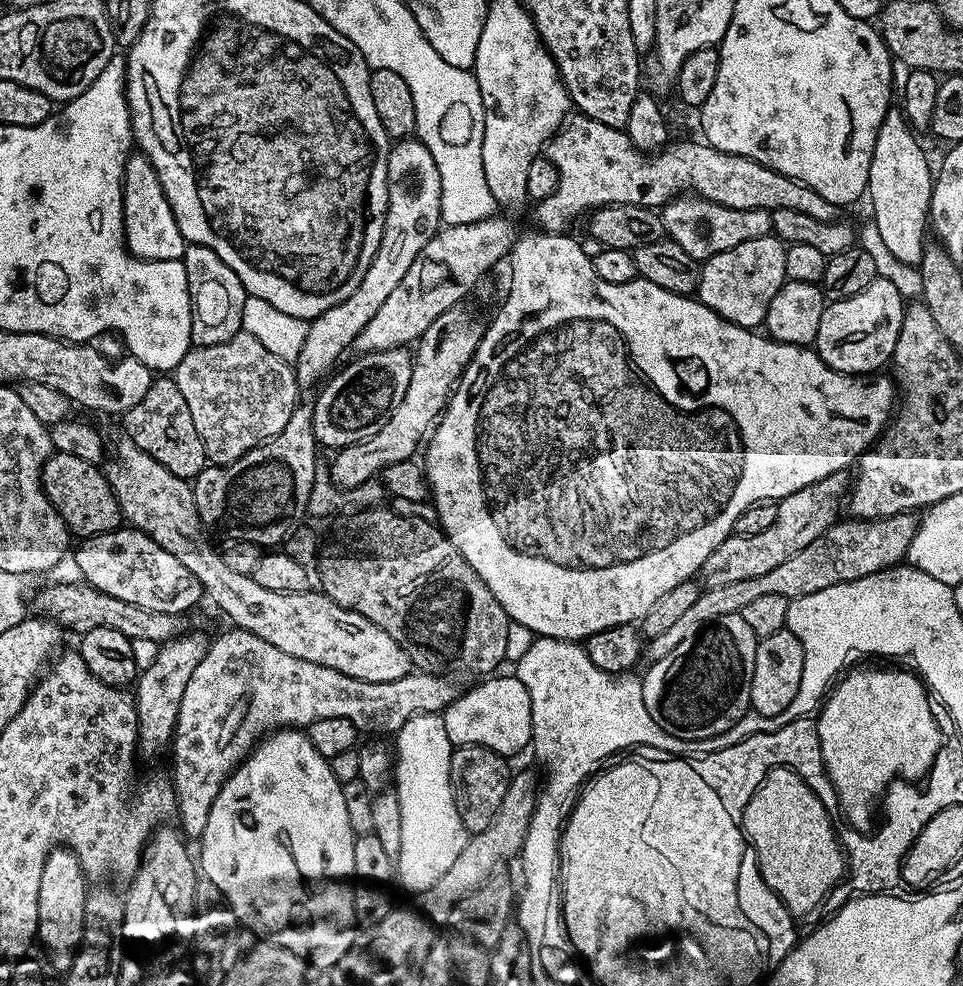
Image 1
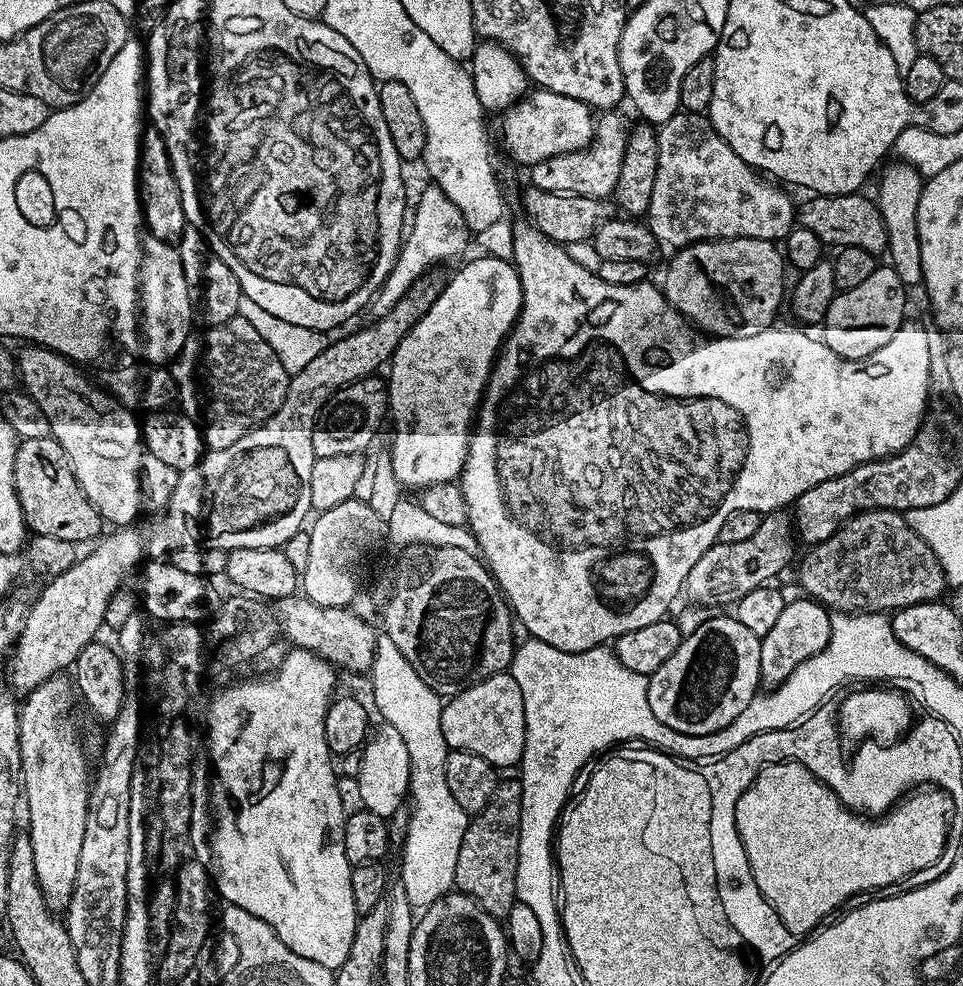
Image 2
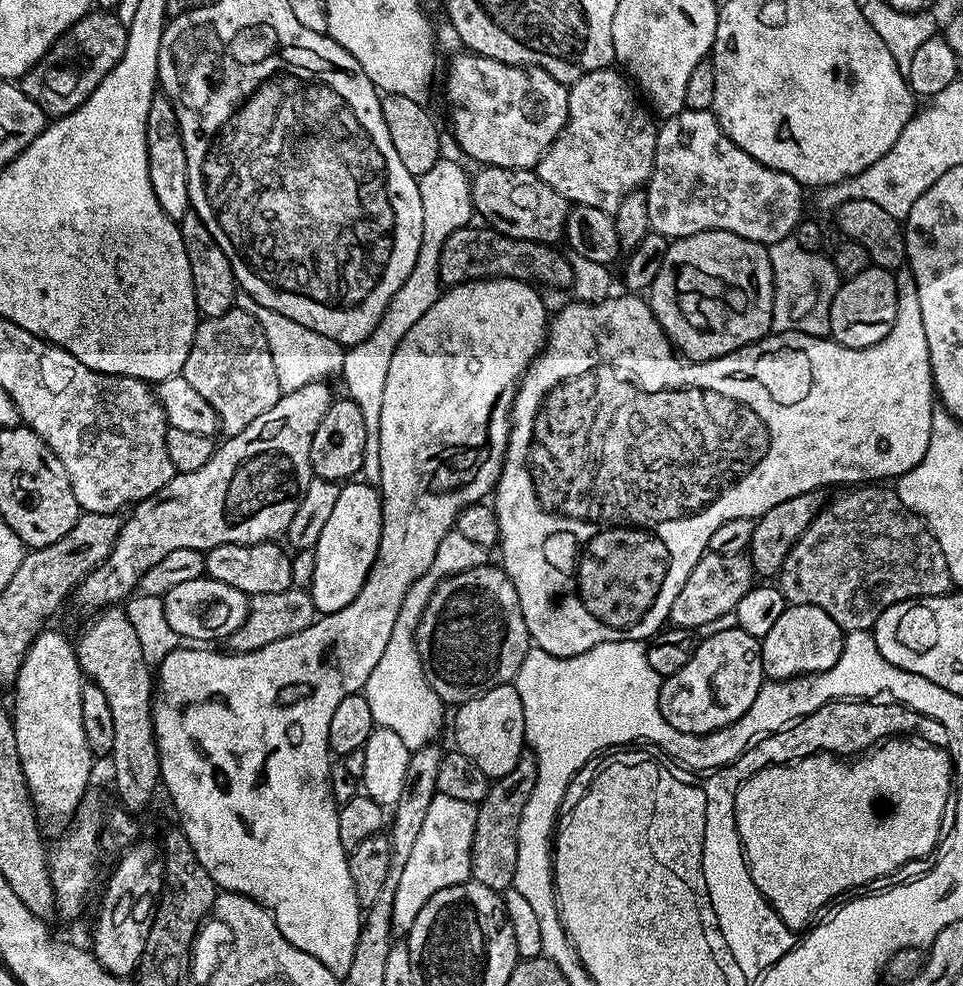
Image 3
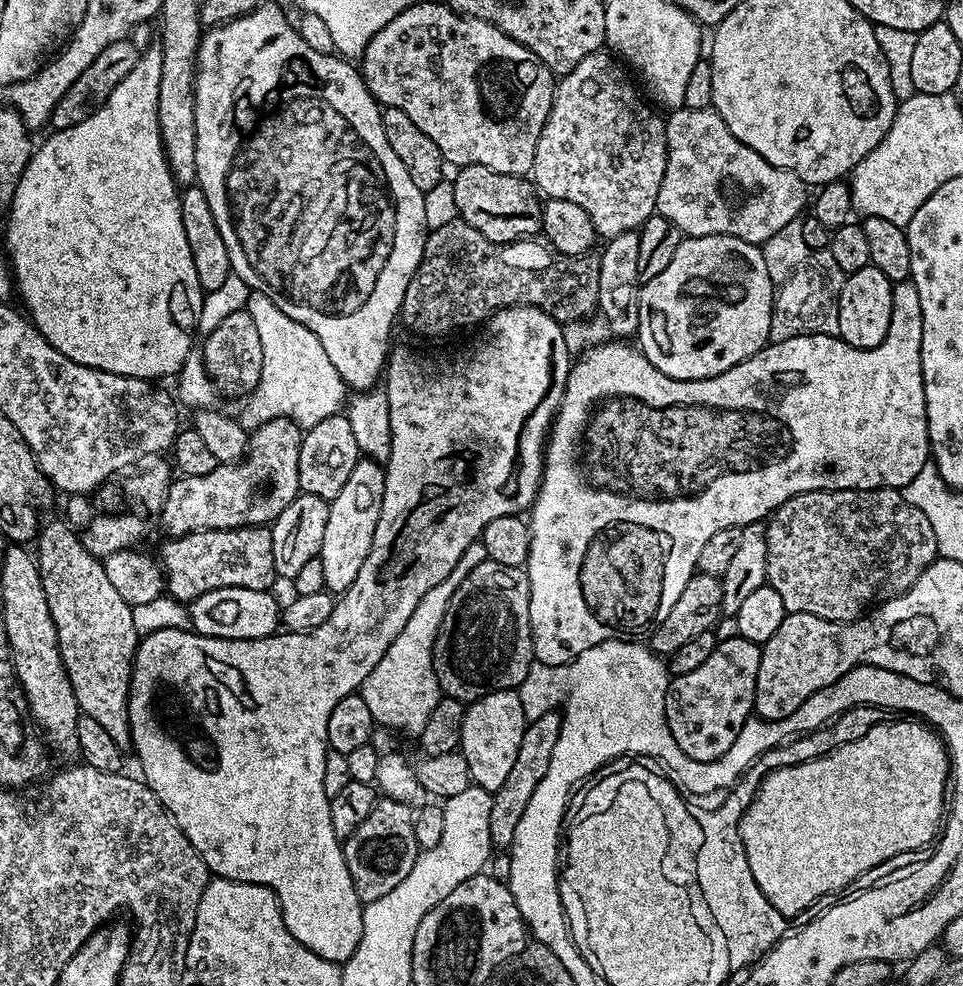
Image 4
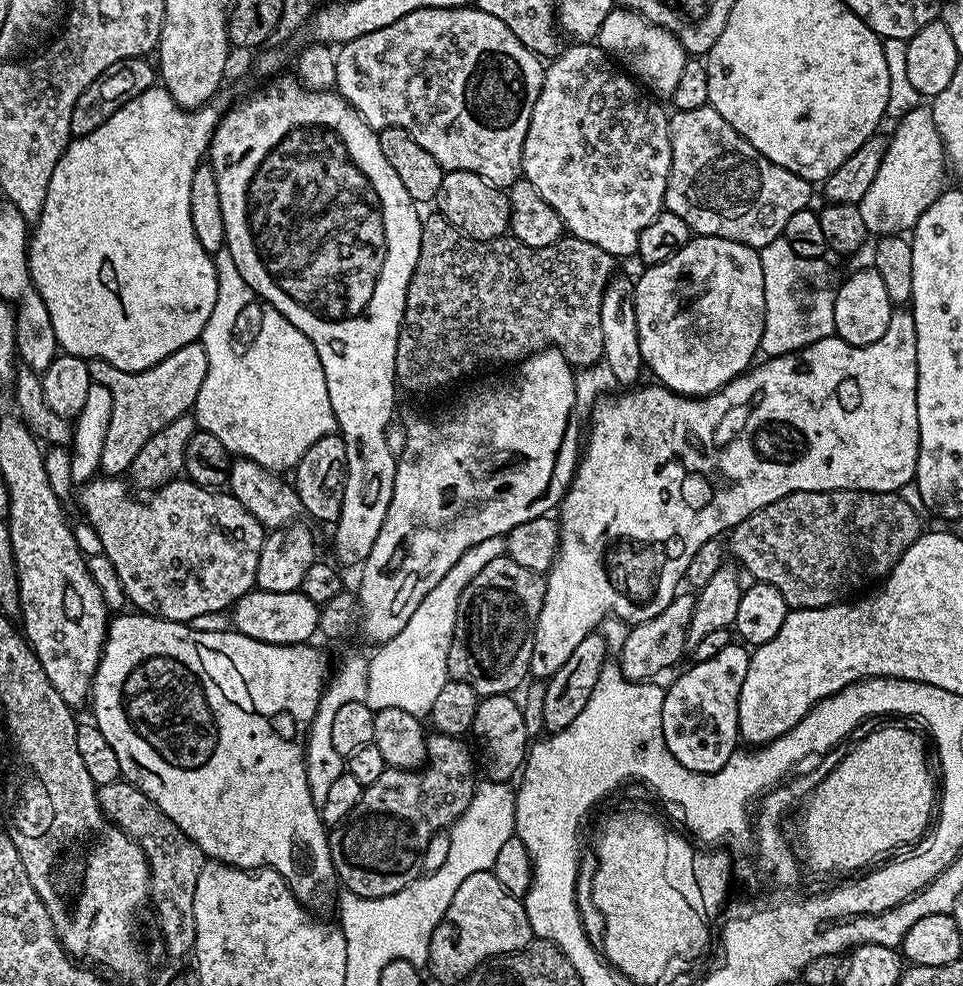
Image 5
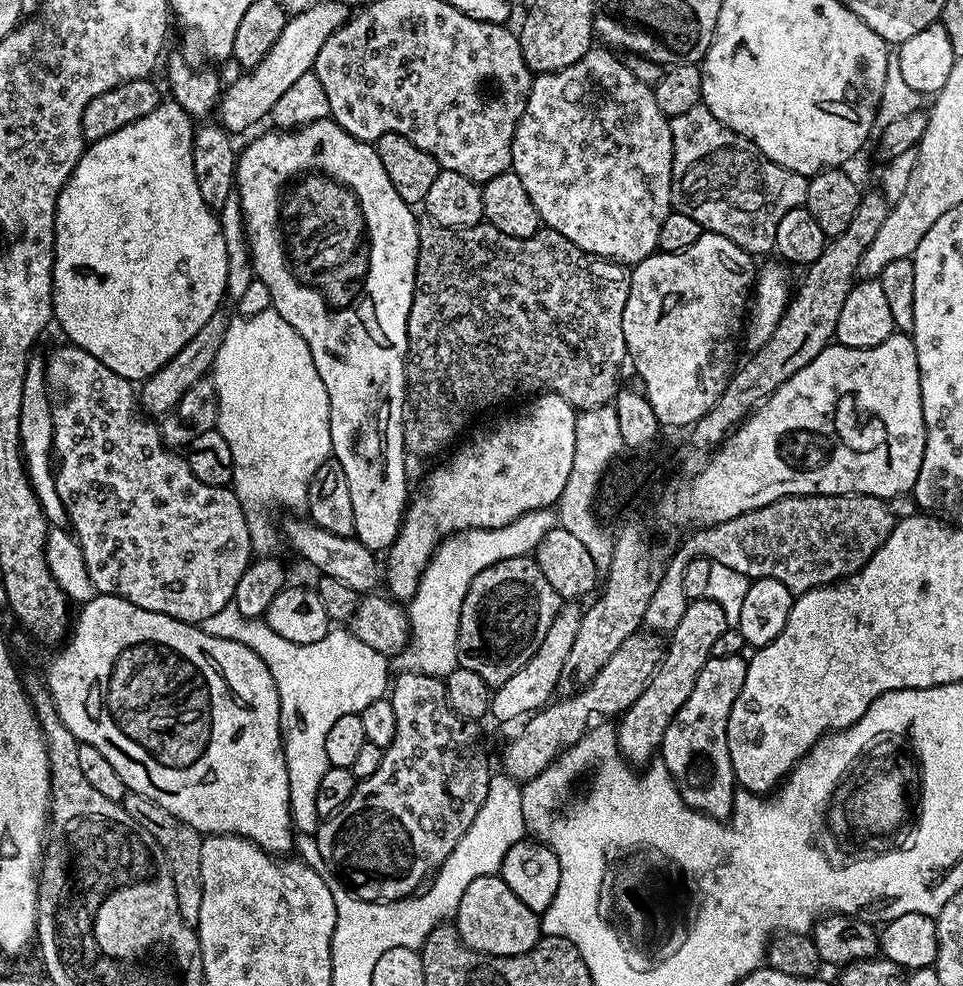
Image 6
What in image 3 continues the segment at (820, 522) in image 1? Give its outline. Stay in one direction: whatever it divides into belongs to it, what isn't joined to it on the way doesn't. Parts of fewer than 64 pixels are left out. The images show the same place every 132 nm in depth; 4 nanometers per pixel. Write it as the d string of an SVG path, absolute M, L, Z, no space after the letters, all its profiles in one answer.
M707 551L703 558L690 570L690 578L686 578L686 586L678 590L678 598L674 598L674 606L670 606L669 621L675 627L697 630L720 620L723 616L731 617L736 611L738 602L754 587L752 561L747 555L718 554Z

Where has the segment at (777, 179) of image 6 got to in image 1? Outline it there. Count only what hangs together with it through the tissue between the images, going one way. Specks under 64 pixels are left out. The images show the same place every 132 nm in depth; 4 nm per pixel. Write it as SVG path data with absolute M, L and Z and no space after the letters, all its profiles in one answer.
M691 194L677 195L664 205L660 217L667 239L677 243L697 262L709 260L714 254L722 254L722 250L734 250L734 246L742 246L742 242L750 242L750 238L762 238L772 232L769 209L734 210Z

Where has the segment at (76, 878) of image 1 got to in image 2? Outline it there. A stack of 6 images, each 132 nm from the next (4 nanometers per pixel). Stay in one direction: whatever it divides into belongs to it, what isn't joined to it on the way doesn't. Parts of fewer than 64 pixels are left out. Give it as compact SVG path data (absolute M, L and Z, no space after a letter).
M63 675L52 676L42 686L27 693L23 697L20 709L20 774L22 777L22 796L28 800L28 828L26 834L30 838L30 846L34 846L34 874L38 878L38 886L42 886L42 894L50 906L50 910L57 914L63 913L68 907L70 898L74 894L74 878L78 878L78 858L82 851L82 837L86 834L86 814L88 813L88 794L90 791L90 768L88 772L88 756L84 753L84 744L80 741L80 732L76 729L76 720L72 717L72 696L74 700L74 684L71 679Z

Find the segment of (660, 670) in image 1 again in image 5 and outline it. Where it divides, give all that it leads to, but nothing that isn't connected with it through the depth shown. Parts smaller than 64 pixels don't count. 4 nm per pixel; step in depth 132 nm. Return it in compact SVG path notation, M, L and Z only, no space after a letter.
M733 642L730 646L726 646L726 650L718 650L718 654L714 654L714 658L706 661L695 661L672 685L667 685L664 693L664 701L662 702L662 734L666 738L666 746L670 750L670 754L674 754L674 758L678 758L678 762L682 762L682 766L686 766L686 770L694 770L695 772L717 772L722 766L726 766L726 762L732 757L733 752L737 751L738 741L740 740L740 727L738 726L738 698L742 694L742 682L746 682L746 670L748 669L748 658L750 652L743 643Z

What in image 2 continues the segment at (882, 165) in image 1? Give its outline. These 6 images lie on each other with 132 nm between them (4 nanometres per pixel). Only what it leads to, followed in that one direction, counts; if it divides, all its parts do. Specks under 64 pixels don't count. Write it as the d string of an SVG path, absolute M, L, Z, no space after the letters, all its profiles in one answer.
M903 162L895 163L888 169L885 167L879 173L880 189L874 193L874 196L878 201L882 218L886 222L888 235L886 256L892 259L889 260L891 268L896 271L898 278L906 286L919 285L924 275L922 274L922 252L918 242L918 202L924 189L924 180L910 165Z

